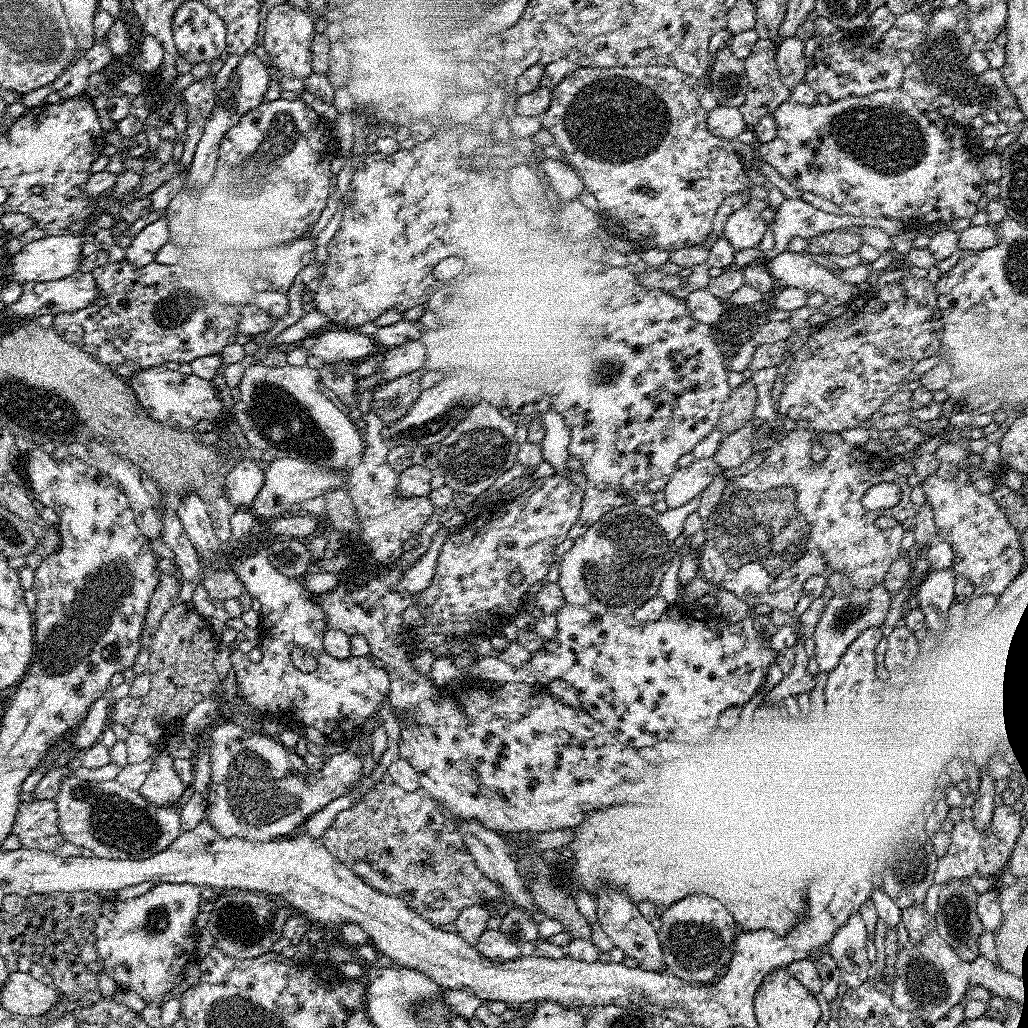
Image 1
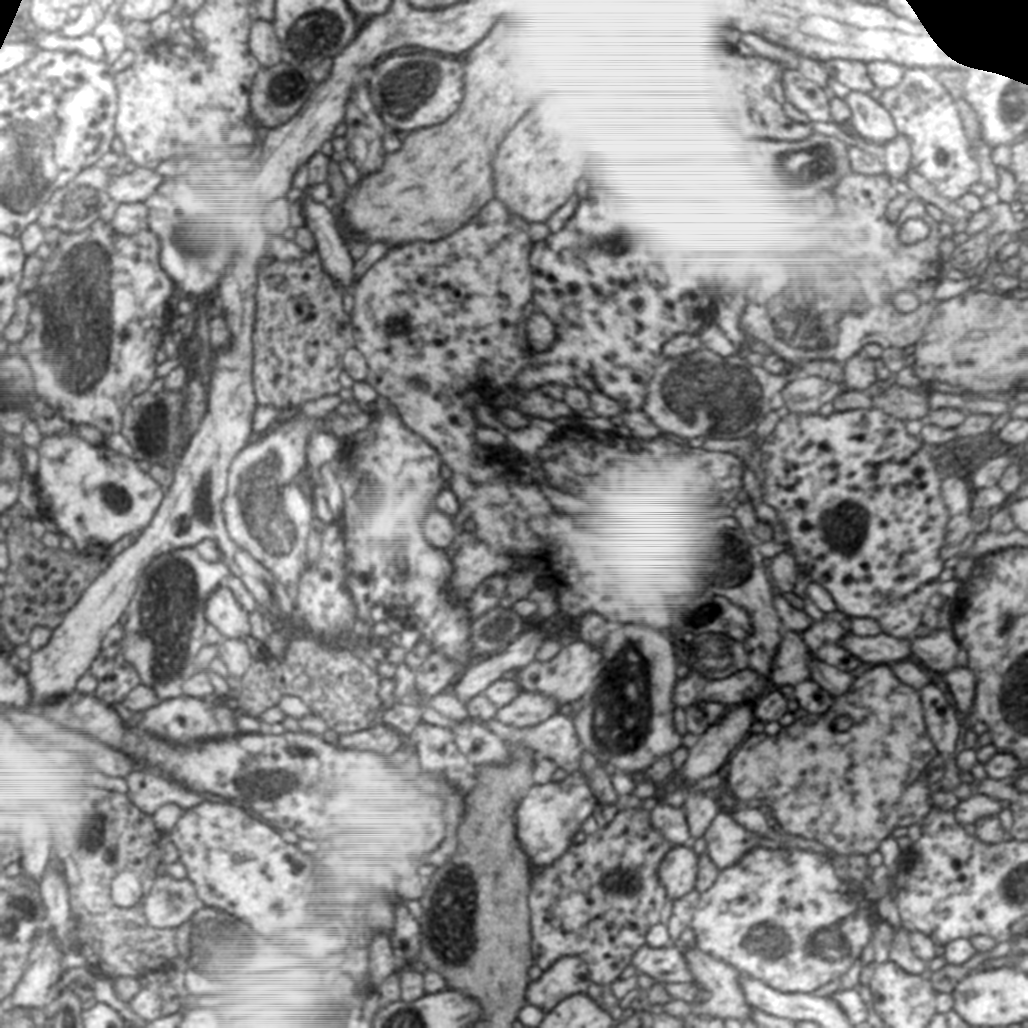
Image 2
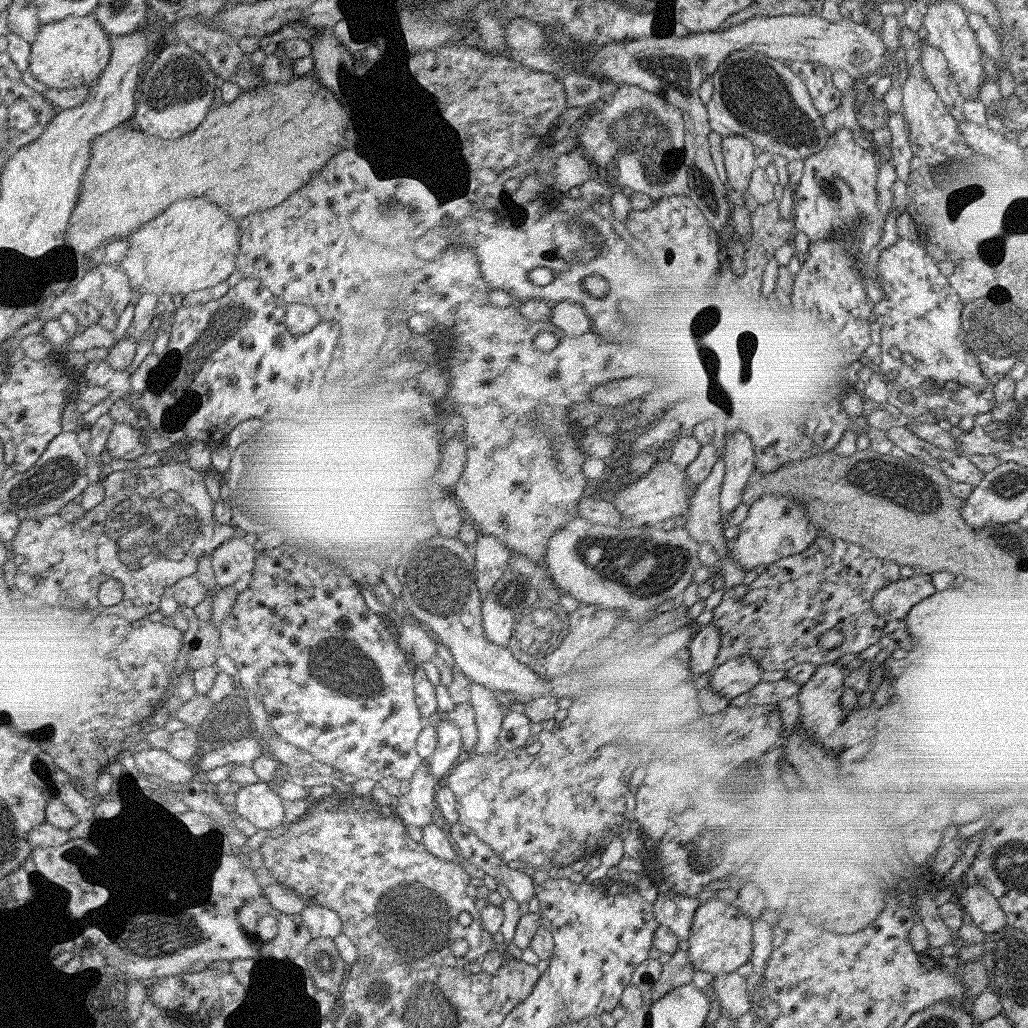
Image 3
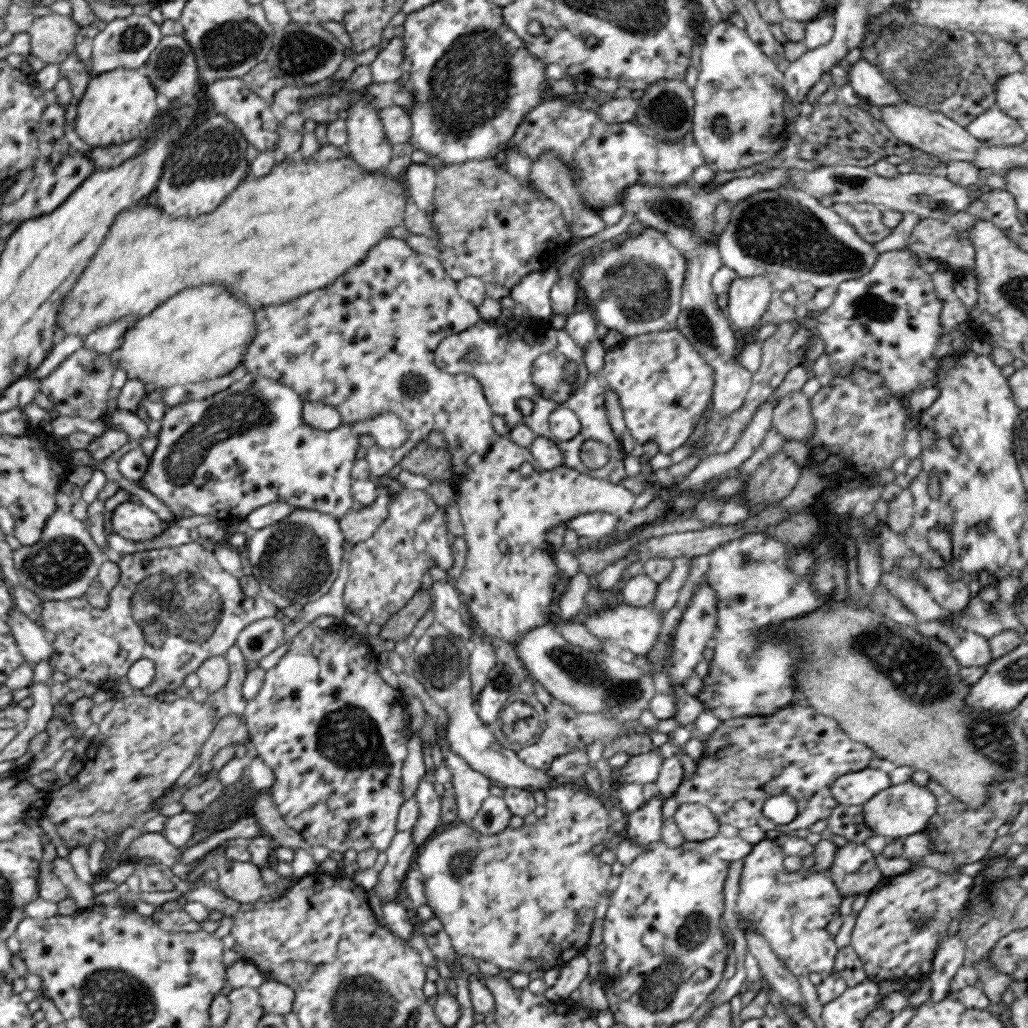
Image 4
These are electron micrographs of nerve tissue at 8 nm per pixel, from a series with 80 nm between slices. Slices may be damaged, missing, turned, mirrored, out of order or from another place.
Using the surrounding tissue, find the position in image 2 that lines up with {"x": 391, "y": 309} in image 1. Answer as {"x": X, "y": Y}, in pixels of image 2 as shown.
{"x": 781, "y": 735}

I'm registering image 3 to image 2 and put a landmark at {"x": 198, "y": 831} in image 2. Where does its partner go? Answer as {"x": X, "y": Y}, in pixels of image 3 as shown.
{"x": 902, "y": 260}

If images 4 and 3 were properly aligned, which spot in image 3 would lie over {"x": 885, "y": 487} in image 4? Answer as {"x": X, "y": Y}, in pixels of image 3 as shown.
{"x": 857, "y": 365}

